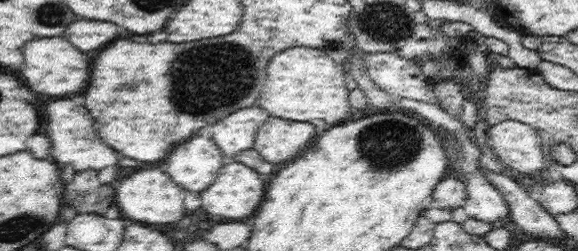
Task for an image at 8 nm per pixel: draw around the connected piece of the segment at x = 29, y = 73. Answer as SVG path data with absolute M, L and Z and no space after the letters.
M35 39L25 43L25 61L21 67L21 75L25 77L25 85L27 88L37 91L37 93L45 93L45 95L53 95L53 97L65 97L71 95L75 91L79 91L89 79L89 65L91 59L75 49L67 39Z

